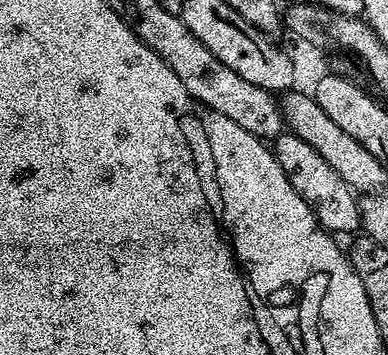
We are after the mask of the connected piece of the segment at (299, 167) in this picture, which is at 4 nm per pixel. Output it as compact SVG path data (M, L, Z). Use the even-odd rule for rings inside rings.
M284 133L273 141L273 150L275 160L281 165L285 177L289 177L289 185L293 185L293 189L297 189L299 196L311 206L324 231L336 233L335 231L360 230L359 199L356 192L342 179L336 169L317 153L317 149L313 149L313 145L301 141L301 137Z

